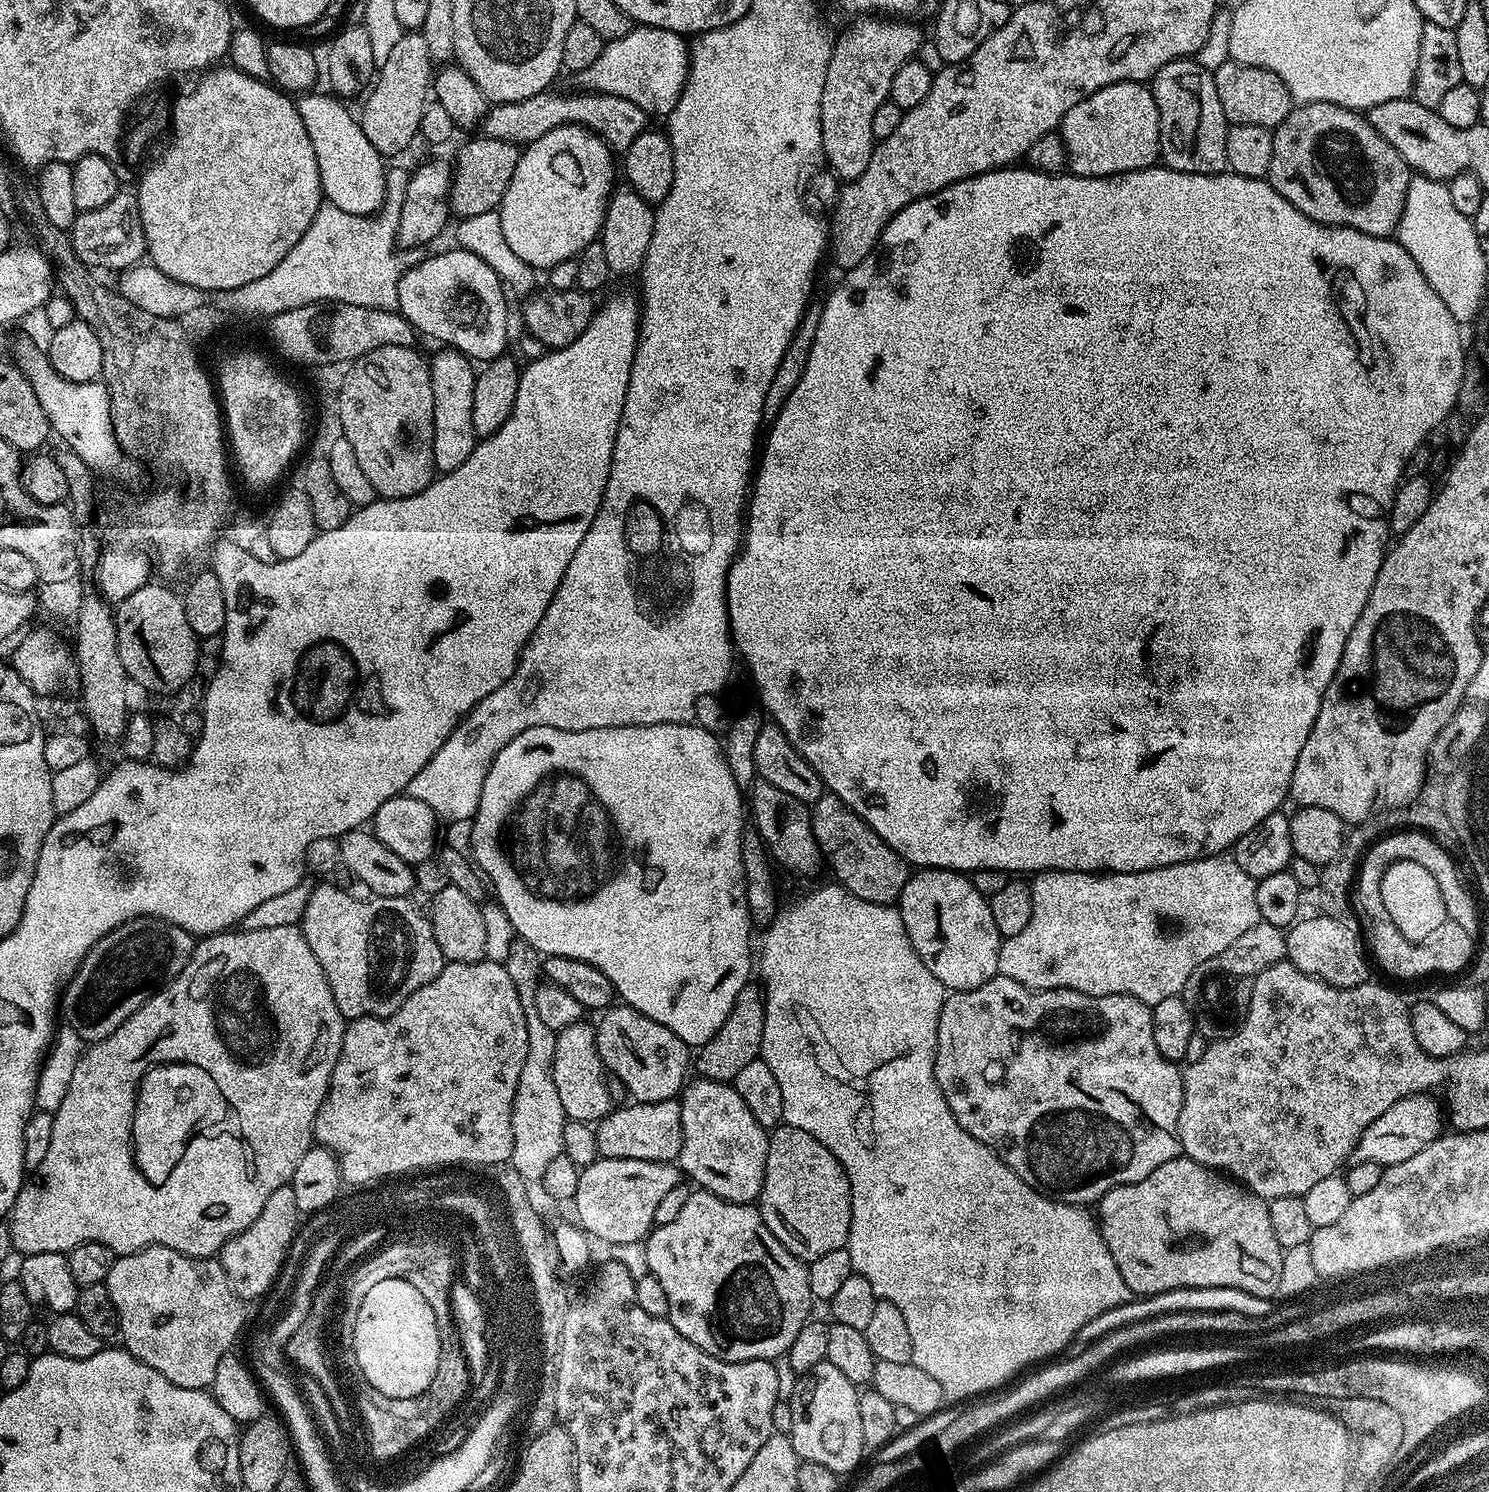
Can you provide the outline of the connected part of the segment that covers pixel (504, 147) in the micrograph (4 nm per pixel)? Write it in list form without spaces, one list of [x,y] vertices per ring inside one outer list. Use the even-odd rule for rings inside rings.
[[[477,135],[477,140],[468,140],[456,152],[452,189],[448,191],[448,203],[457,217],[463,218],[486,211],[495,212],[500,207],[502,198],[514,176],[514,166],[518,166],[521,145],[502,142],[498,138]]]

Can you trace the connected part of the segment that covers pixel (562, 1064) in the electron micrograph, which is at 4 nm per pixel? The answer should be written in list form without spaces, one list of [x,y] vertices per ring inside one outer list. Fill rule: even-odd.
[[[591,1023],[571,1024],[557,1032],[551,1069],[552,1081],[558,1090],[558,1098],[568,1120],[599,1122],[613,1111],[612,1096],[608,1093],[609,1077],[600,1060],[596,1045],[596,1029]]]

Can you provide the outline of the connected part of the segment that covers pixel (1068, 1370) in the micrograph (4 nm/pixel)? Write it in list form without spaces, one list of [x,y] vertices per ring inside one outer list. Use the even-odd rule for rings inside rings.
[[[1163,1312],[1161,1316],[1149,1316],[1146,1320],[1139,1320],[1133,1324],[1115,1328],[1113,1332],[1108,1332],[1101,1336],[1085,1352],[1077,1356],[1069,1355],[1067,1357],[1068,1360],[1062,1361],[1061,1364],[1049,1363],[1044,1366],[1049,1366],[1049,1368],[1044,1368],[1041,1372],[1034,1373],[1033,1376],[1025,1375],[1023,1377],[1025,1380],[1017,1388],[1009,1387],[1007,1389],[1009,1392],[1005,1396],[1000,1396],[997,1400],[988,1400],[985,1404],[976,1404],[972,1408],[973,1416],[964,1412],[966,1420],[970,1422],[964,1426],[975,1427],[976,1422],[978,1422],[980,1427],[992,1430],[996,1420],[1002,1420],[1002,1422],[1010,1421],[1010,1413],[1014,1409],[1022,1408],[1024,1404],[1028,1404],[1028,1400],[1036,1400],[1036,1396],[1044,1396],[1044,1392],[1048,1392],[1051,1388],[1056,1388],[1056,1384],[1064,1384],[1064,1380],[1076,1380],[1076,1376],[1081,1376],[1082,1373],[1088,1372],[1088,1368],[1092,1368],[1092,1364],[1100,1364],[1100,1360],[1104,1360],[1104,1356],[1112,1356],[1112,1352],[1116,1352],[1116,1348],[1124,1348],[1124,1344],[1136,1344],[1140,1340],[1152,1340],[1152,1336],[1160,1336],[1160,1332],[1182,1330],[1186,1334],[1192,1334],[1192,1332],[1212,1334],[1216,1328],[1256,1329],[1256,1324],[1260,1324],[1260,1317],[1248,1317],[1246,1314],[1232,1312]]]

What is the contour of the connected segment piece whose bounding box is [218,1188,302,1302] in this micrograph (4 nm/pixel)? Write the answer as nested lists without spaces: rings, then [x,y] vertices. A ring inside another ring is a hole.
[[[282,1188],[270,1194],[270,1202],[258,1214],[258,1218],[242,1234],[224,1243],[218,1253],[218,1259],[230,1286],[246,1302],[253,1302],[264,1296],[272,1288],[276,1279],[281,1279],[284,1263],[289,1257],[292,1241],[301,1225],[300,1207],[297,1199],[288,1200],[282,1194]]]

